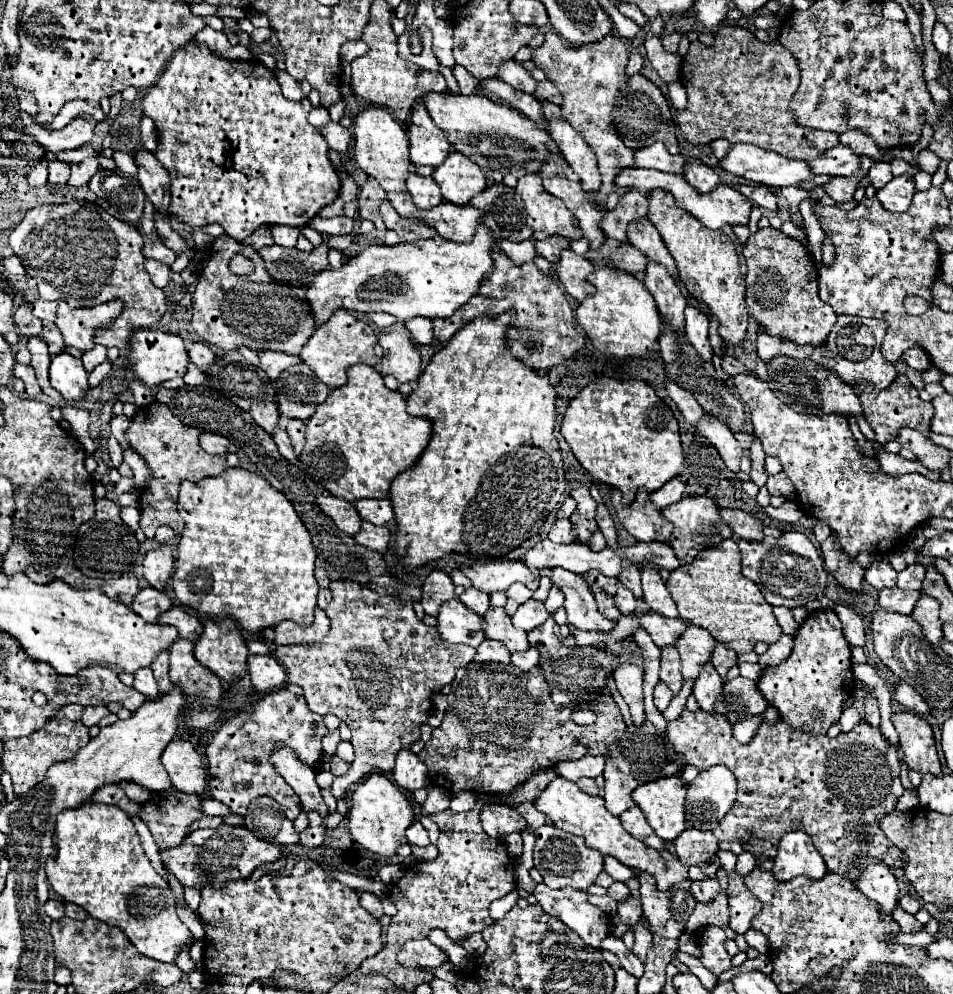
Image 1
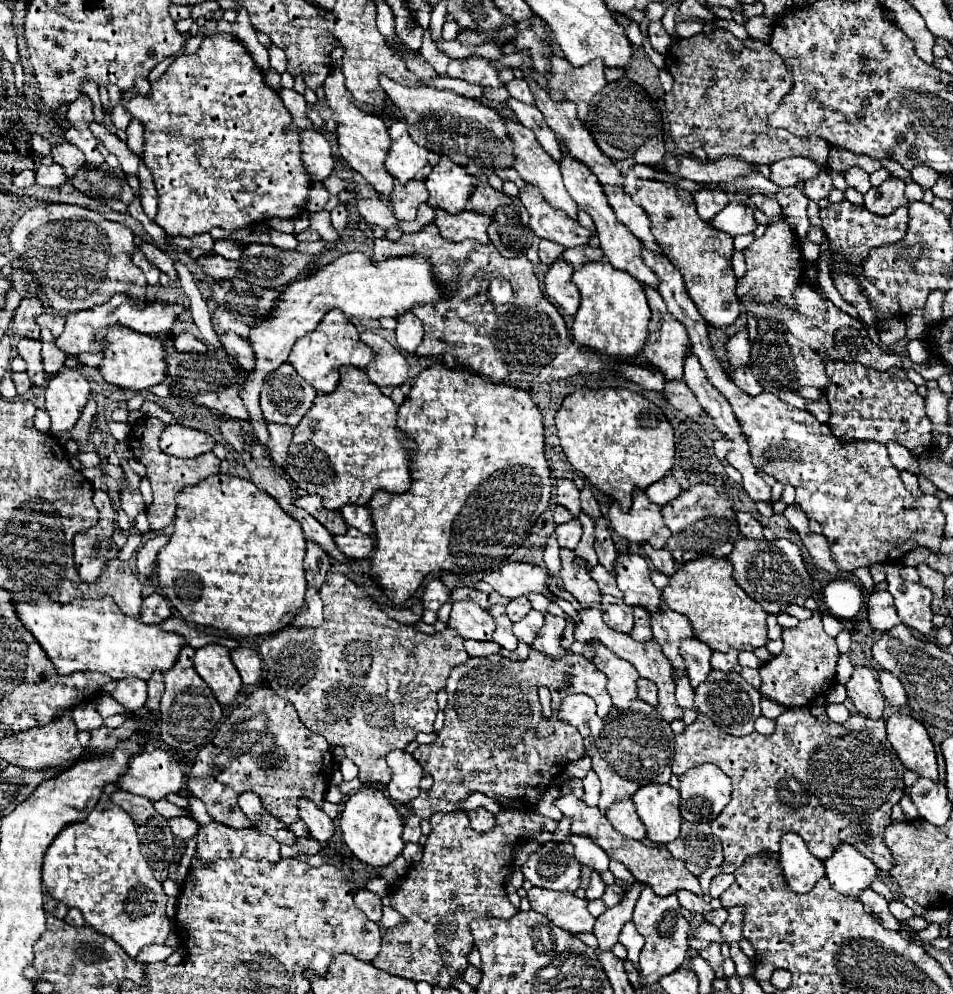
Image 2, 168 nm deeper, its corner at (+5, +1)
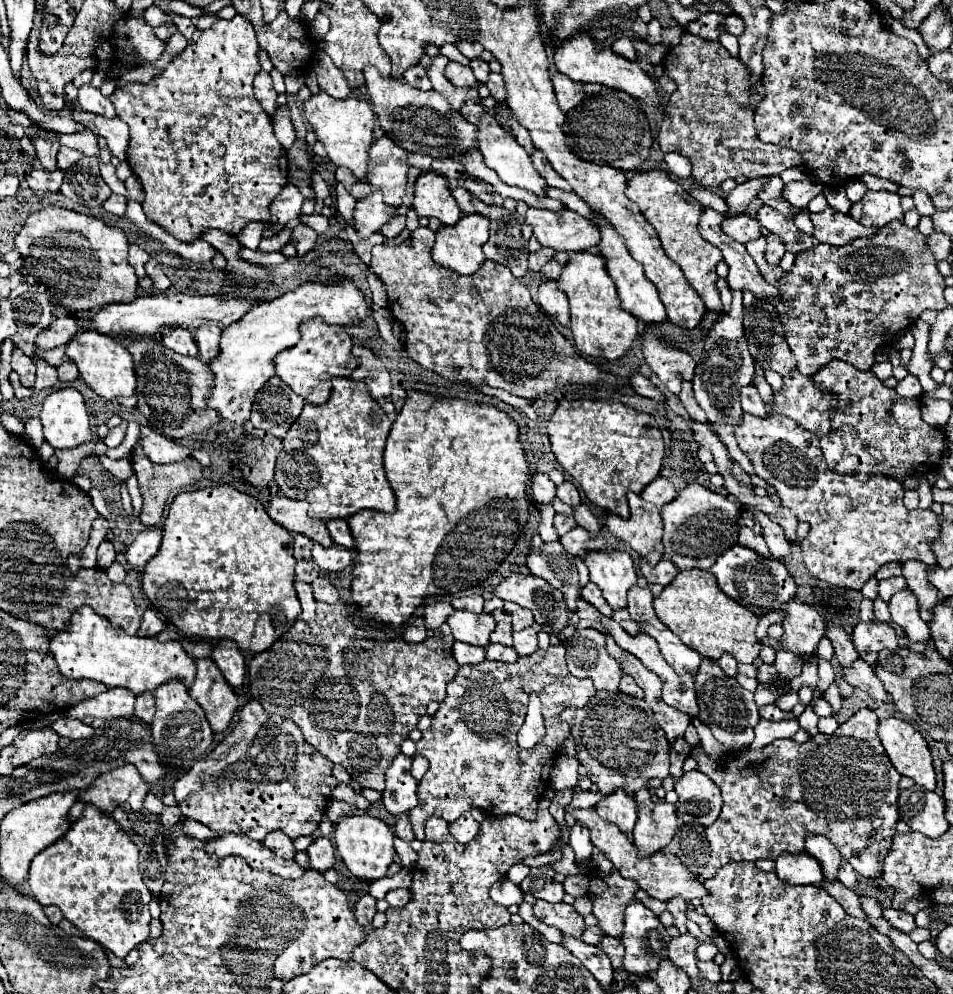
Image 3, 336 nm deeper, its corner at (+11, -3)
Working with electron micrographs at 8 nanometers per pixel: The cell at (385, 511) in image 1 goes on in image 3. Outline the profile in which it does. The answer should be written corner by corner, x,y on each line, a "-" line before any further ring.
332,519
326,525
328,525
328,531
330,531
334,543
344,545
346,549
354,549
356,541
354,541
354,537
350,533
350,527
348,527
348,521
346,519

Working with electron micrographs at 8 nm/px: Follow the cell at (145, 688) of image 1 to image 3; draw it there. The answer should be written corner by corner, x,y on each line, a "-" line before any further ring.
110,687
96,697
88,697
68,709
70,717
100,717
100,719
118,719
134,715
134,693
124,687

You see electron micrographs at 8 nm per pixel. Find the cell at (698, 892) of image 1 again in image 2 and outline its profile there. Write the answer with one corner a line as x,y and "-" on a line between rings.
680,891
680,893
676,893
676,897
678,897
680,905
682,905
684,909
692,911
692,913
702,913
702,915
704,915
704,913
712,911
712,907
710,907
702,897
698,897
698,895
690,893
690,891

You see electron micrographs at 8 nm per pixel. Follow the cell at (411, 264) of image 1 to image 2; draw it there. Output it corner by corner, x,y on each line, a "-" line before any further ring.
346,253
340,255
334,263
318,269
314,275
290,283
274,303
270,315
262,321
256,321
250,329
248,343
252,343
256,361
250,375
240,385
240,397
246,401
250,413
250,425
260,443
268,443
266,421
260,411
258,395
266,375
278,369
288,361
292,345
314,331
322,321
324,313
330,309
340,309
348,319
380,319
380,317
398,317
404,311
410,311
416,303
438,303
442,299
442,289
432,277
432,265
424,255
396,257
382,263
374,263
364,253

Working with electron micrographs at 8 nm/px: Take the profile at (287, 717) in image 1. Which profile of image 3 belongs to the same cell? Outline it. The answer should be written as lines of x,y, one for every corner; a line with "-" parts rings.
252,699
240,709
232,723
230,735
212,753
198,759
192,769
174,783
174,795
184,817
200,821
214,833
238,833
262,841
266,833
276,829
284,831
292,839
310,835
314,829
318,829
334,785
336,779
332,777
332,763
304,741
300,729
280,715
266,713
262,705

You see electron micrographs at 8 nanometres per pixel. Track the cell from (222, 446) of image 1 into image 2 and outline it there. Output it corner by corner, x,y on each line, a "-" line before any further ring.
178,423
166,425
160,437
160,449
172,457
192,459
196,455
212,451
212,447
214,447
214,439
208,433
182,427

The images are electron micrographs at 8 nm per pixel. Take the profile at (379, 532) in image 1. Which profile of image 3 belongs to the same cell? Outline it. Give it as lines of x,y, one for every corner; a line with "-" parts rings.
314,543
312,559
320,565
322,571
342,571
354,563
354,551
344,549
342,545
322,547
320,543

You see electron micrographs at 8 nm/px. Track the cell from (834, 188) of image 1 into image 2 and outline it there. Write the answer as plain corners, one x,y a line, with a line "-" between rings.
826,171
818,173
818,177
812,177
810,181
804,183
804,195
812,201
820,201
820,199
826,199
828,193
830,193
832,187
832,179
828,177

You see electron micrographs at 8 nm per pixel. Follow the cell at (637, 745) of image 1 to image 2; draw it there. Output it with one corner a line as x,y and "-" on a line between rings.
568,695
560,709
558,719
574,725
584,737
586,755
592,759
592,769
602,781
598,809
604,813
612,803
630,799
642,785
668,783
672,777
674,759
674,733
668,721
662,721
656,709
636,699
626,711
610,711
608,717
598,719
594,701
588,695

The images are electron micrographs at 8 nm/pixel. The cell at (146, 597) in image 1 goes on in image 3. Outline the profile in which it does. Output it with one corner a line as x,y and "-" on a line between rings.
146,609
144,617
142,617
142,625
140,625
140,629
138,629
138,635
156,637
164,627
166,627
164,621
158,619
158,615
156,615
152,609

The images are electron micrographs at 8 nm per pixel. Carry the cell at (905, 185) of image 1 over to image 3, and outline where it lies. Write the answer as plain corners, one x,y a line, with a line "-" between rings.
866,191
866,195
852,205
850,215
866,227
884,227
890,221
904,219
900,197
890,191

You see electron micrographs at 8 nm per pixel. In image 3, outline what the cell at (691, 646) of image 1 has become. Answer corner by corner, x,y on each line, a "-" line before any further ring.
634,585
628,591
628,611
632,615
632,619
638,623
638,627
644,625
652,625
656,629
666,629
666,625
656,617
654,607
652,607
652,593
648,587
638,587

